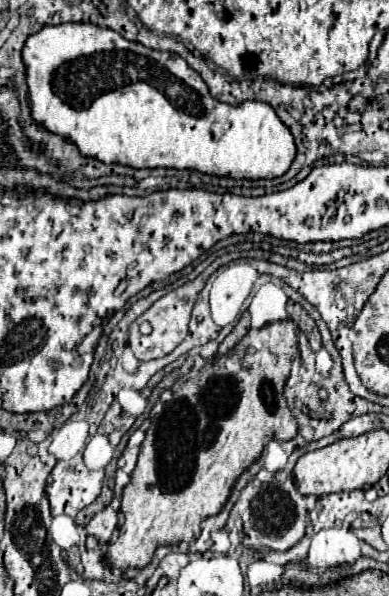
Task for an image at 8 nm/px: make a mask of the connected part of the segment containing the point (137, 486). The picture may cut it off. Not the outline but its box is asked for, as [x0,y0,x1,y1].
[107,319,299,569]

